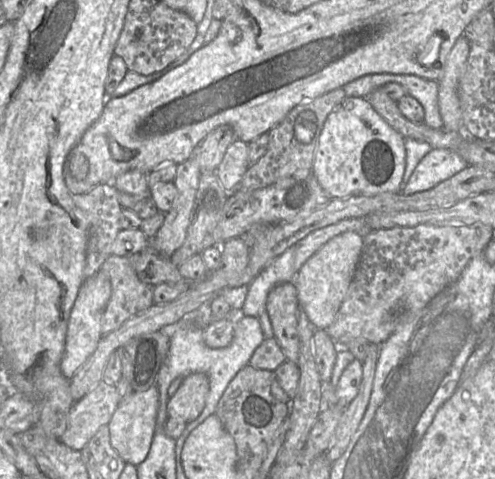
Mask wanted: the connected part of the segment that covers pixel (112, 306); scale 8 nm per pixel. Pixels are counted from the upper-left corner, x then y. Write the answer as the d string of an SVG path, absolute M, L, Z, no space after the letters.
M110 255L102 264L100 272L103 272L111 283L111 296L101 320L101 333L103 336L119 328L129 318L151 307L154 304L154 286L144 283L138 278L129 256Z

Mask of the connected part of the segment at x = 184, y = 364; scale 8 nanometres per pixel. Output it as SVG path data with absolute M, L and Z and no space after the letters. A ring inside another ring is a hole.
M207 302L196 311L187 314L174 327L169 329L169 352L167 358L162 362L156 377L155 386L159 391L159 408L155 430L164 426L169 418L167 415L168 388L175 379L184 378L191 373L197 372L204 373L209 378L210 389L205 407L195 420L187 424L188 428L179 436L176 455L181 455L184 442L189 434L207 417L215 414L217 405L227 386L236 374L249 364L252 354L265 339L259 319L254 316L241 315L235 320L232 342L224 348L210 348L204 343L203 333L205 328L210 324L209 322L212 317L210 302Z

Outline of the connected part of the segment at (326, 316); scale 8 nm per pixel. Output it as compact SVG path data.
M347 231L327 241L299 269L294 278L300 308L317 329L328 328L335 320L348 292L363 246L363 237Z

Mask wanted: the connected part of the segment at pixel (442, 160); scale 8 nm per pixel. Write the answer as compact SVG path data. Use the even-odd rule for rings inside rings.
M432 148L417 164L402 195L430 190L468 166L457 153L443 148Z

